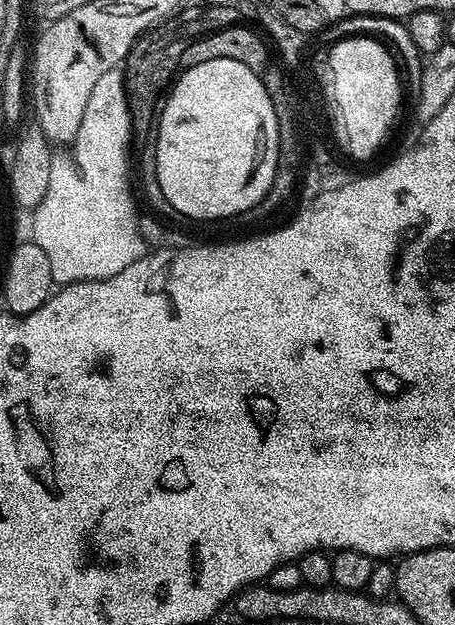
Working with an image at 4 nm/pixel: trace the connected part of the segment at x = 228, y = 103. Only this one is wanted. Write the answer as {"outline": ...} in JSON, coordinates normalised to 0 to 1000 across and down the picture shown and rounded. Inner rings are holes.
{"outline":[[[455,96],[446,102],[429,102],[429,109],[398,112],[387,120],[385,130],[371,146],[371,155],[363,160],[358,186],[345,200],[345,224],[334,235],[336,259],[345,264],[345,298],[354,310],[400,342],[407,349],[503,349],[527,346],[547,336],[563,333],[598,298],[600,283],[609,269],[611,208],[604,173],[585,144],[585,133],[574,128],[576,120],[567,114],[543,109],[543,102],[525,102],[525,96]]]}

